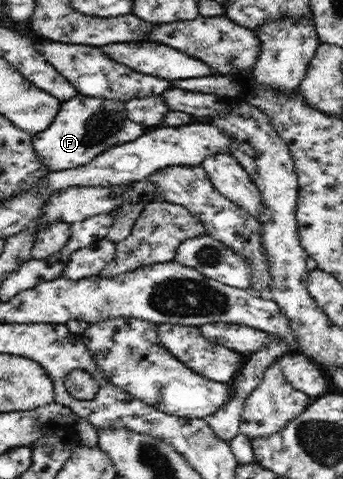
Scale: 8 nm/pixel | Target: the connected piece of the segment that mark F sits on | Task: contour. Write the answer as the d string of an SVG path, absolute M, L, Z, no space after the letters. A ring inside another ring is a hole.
M77 94L71 100L61 103L61 108L48 129L32 135L32 145L51 171L67 170L91 162L114 146L134 141L145 131L147 128L144 123L128 117L125 102L93 94Z

